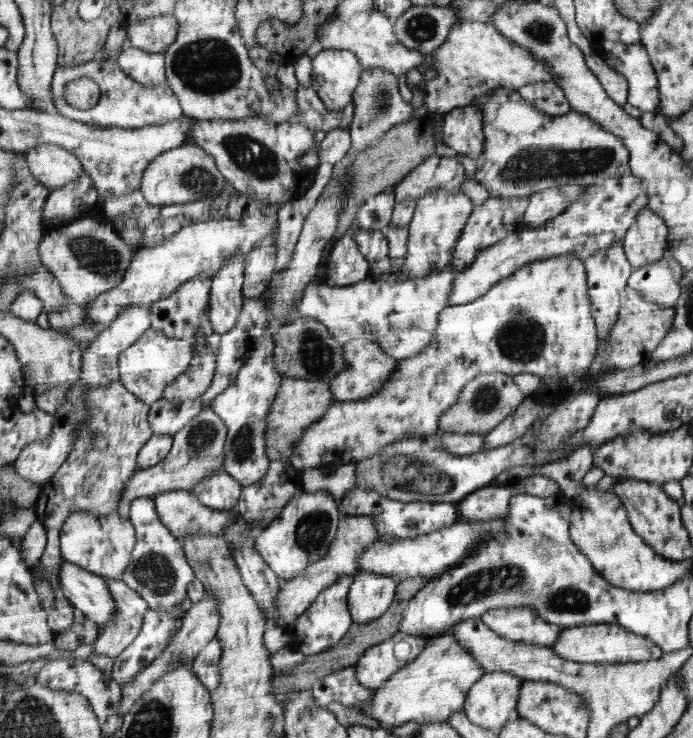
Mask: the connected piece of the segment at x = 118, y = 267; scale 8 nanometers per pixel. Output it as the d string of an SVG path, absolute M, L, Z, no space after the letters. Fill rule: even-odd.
M86 216L47 230L40 250L41 264L57 277L65 296L80 306L117 287L133 260L132 250L112 226L102 226Z

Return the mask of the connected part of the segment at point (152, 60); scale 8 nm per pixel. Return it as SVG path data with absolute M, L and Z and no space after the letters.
M128 46L117 57L122 72L145 86L158 86L166 82L165 53L146 52L140 48Z

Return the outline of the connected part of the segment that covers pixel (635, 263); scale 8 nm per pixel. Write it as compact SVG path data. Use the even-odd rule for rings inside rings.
M648 207L638 211L636 220L623 238L625 255L634 269L660 260L669 240L665 220Z

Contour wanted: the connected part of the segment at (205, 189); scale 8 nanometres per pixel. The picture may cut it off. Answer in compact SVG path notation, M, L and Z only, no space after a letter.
M186 143L181 147L163 152L146 167L139 188L148 201L154 206L170 206L187 202L214 199L224 191L225 176L217 168L217 161L210 153L194 143Z

